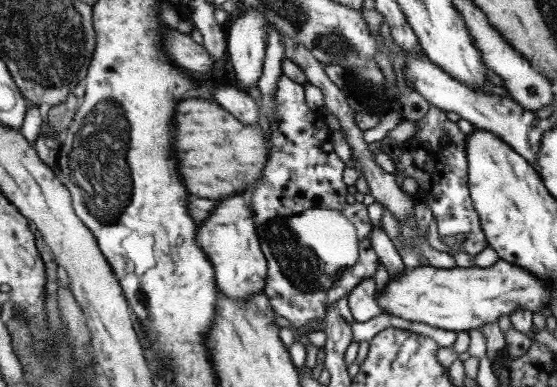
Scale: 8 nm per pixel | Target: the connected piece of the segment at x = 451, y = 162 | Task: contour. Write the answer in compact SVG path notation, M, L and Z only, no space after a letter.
M429 105L421 120L415 125L411 138L396 144L396 161L403 177L412 177L416 181L416 193L411 196L416 203L428 205L436 223L438 237L444 245L475 256L487 247L477 213L474 211L467 186L467 164L465 135L458 130L456 122L446 118L444 110Z

